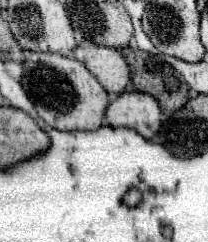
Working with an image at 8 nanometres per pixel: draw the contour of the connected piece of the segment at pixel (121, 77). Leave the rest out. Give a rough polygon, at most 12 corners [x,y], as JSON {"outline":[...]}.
{"outline":[[89,40],[75,46],[109,94],[127,88],[129,66],[117,48]]}

